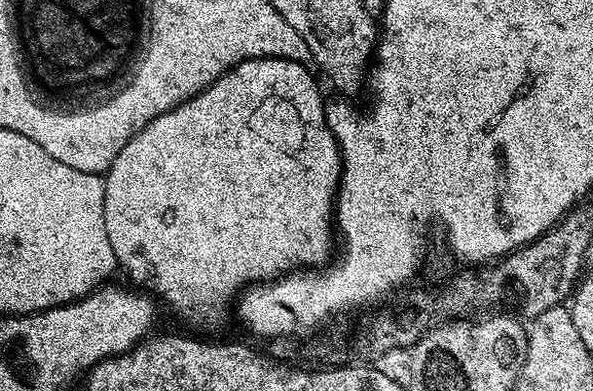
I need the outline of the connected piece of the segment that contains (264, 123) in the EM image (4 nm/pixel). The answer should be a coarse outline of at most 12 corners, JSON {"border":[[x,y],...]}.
{"border":[[238,62],[103,178],[118,269],[195,326],[332,261],[311,72]]}

